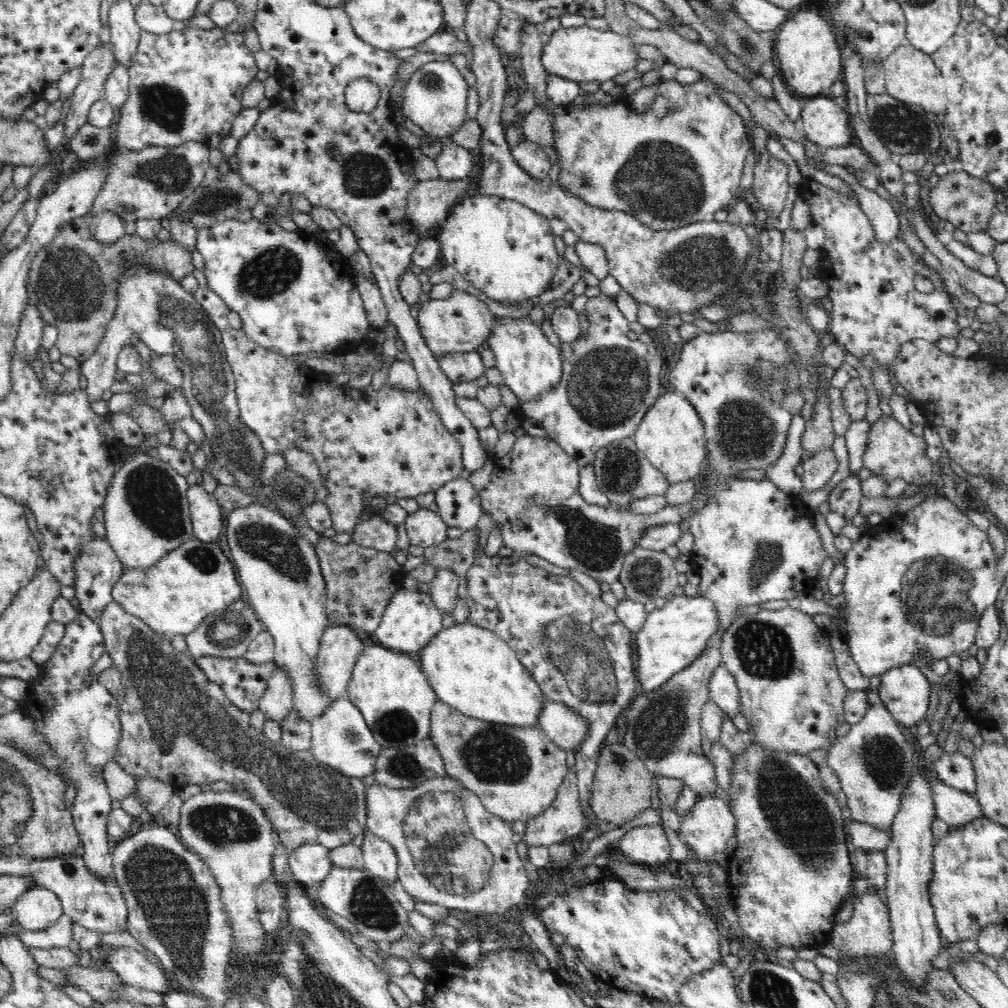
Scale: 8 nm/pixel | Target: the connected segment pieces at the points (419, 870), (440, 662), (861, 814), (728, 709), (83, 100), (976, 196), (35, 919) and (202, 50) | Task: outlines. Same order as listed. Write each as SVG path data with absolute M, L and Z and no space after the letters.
M450 776L432 777L412 788L392 788L391 785L380 784L376 781L367 790L367 805L367 830L378 838L389 842L395 848L399 860L398 880L415 901L442 904L448 908L457 908L458 910L472 912L474 915L481 916L489 914L506 916L506 914L510 914L510 912L514 910L514 906L520 905L522 907L527 903L524 890L526 890L526 886L530 883L530 876L528 876L525 866L516 851L518 842L523 840L525 834L518 834L518 832L512 828L512 822L508 822L501 816L496 816L496 814L488 812L482 804L480 797L474 791L464 787L458 779Z
M458 623L451 628L444 628L423 648L418 662L428 677L437 698L457 708L464 716L480 719L488 723L497 723L514 728L536 728L540 724L547 697L542 692L534 676L520 663L517 653L496 634L484 628L474 628L472 624Z
M881 702L871 704L864 718L852 725L846 736L840 736L833 748L830 748L827 765L829 765L839 777L841 788L847 795L847 807L850 808L851 817L858 822L865 822L876 831L890 831L900 804L900 792L908 780L909 773L914 768L914 750L904 737L902 730L898 728L897 720Z
M720 664L708 678L708 696L727 714L738 714L736 710L736 681L727 668Z
M98 42L84 58L80 66L80 82L71 96L70 109L65 111L65 134L72 137L84 124L88 123L92 105L105 98L105 84L116 68L113 44Z
M952 172L942 176L938 185L931 189L930 205L940 218L949 220L955 228L966 232L986 230L988 218L997 210L995 191L982 179L969 176L966 172Z
M39 885L21 894L13 910L15 922L28 930L51 927L64 914L56 893Z
M188 26L168 34L140 31L138 52L129 66L129 97L121 108L115 146L144 149L149 145L183 146L196 142L209 150L217 148L243 108L243 92L259 71L253 52L244 43L244 33L228 32L226 27L202 30Z

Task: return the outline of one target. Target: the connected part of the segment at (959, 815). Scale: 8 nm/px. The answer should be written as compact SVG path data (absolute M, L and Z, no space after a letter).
M934 780L932 784L936 814L950 828L961 827L983 816L980 801L967 792Z

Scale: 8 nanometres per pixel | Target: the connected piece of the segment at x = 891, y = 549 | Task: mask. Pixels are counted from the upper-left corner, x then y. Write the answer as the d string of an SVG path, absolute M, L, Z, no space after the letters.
M939 487L933 489L931 492L926 492L924 501L918 506L908 508L906 512L898 512L898 514L892 515L890 519L884 518L878 526L872 526L870 528L868 536L862 534L858 540L853 542L851 549L845 554L844 562L847 567L847 573L845 574L845 581L843 582L843 594L847 601L845 611L848 615L846 618L847 629L844 632L845 640L862 675L869 678L876 675L881 676L892 670L892 668L898 668L906 664L916 665L920 664L920 662L922 666L931 669L932 660L947 659L954 655L966 655L968 648L970 648L972 644L975 644L975 637L982 612L990 604L996 602L999 596L1001 586L1000 583L994 579L996 562L998 561L999 559L992 548L987 532L978 529L978 527L940 491Z

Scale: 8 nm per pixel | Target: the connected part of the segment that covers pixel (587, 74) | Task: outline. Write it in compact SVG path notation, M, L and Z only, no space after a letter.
M588 26L578 28L560 27L553 32L549 43L543 46L542 62L547 72L576 82L606 82L620 74L636 70L640 60L640 44L625 34L612 29L593 29Z

